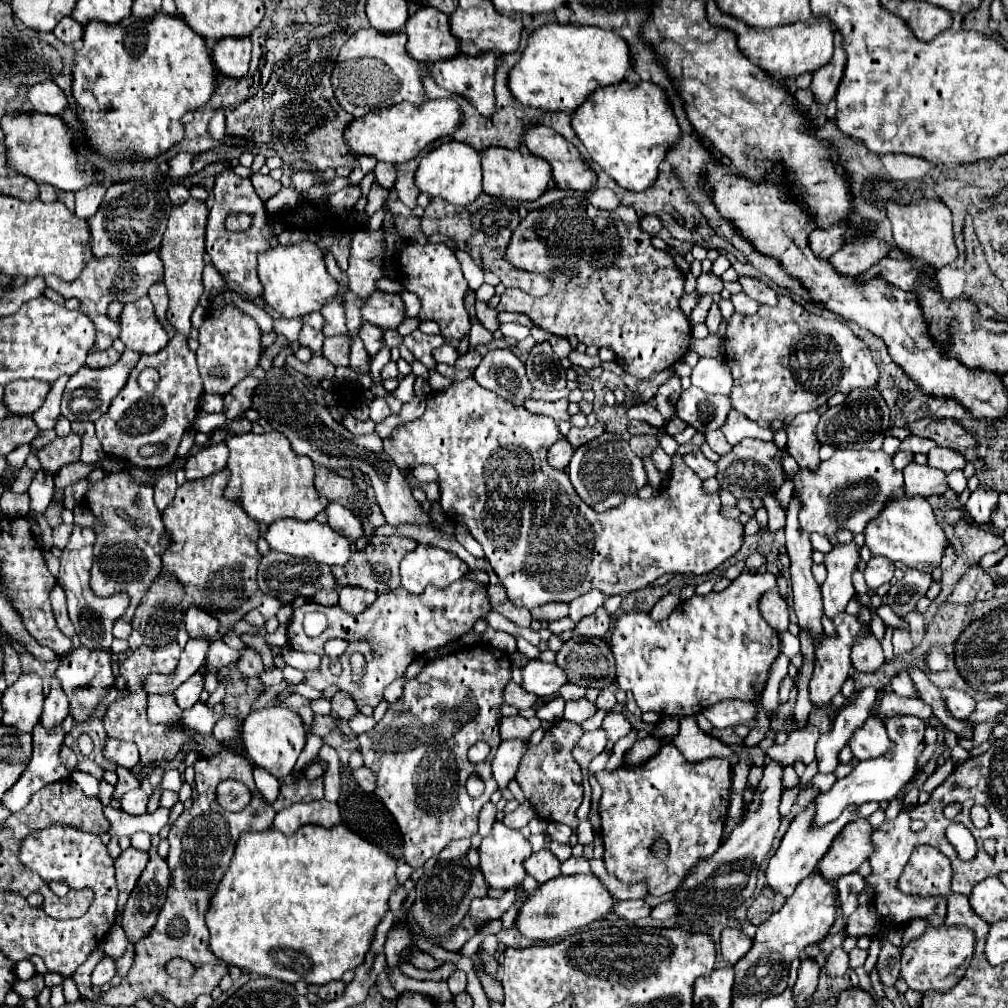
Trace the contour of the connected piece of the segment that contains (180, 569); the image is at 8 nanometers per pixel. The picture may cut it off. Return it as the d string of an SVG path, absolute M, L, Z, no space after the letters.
M225 467L209 477L185 481L177 489L175 499L163 513L165 529L173 539L171 547L165 551L163 571L173 573L183 583L187 595L223 625L241 621L251 609L271 619L273 603L261 603L263 593L257 587L257 567L261 561L257 541L261 537L261 527L247 517L237 501L225 499L227 481L229 469Z

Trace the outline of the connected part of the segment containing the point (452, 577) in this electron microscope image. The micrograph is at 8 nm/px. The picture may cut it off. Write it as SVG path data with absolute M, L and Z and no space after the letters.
M419 543L401 561L401 585L409 593L423 593L427 585L445 587L467 575L469 567L453 551Z

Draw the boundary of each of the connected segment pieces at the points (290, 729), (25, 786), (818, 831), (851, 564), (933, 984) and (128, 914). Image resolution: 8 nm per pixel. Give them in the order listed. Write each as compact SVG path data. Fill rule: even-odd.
M281 705L251 711L241 723L241 739L243 739L243 747L249 755L249 759L257 767L267 769L277 779L283 779L287 773L291 773L291 769L305 745L305 733L307 731L305 731L301 717L295 711L291 711L289 707L281 707Z
M41 721L35 725L33 729L33 757L31 763L27 765L25 773L21 775L21 779L17 781L17 785L13 785L13 789L9 789L9 793L5 793L5 797L1 799L1 805L7 807L9 811L21 811L33 793L37 793L41 787L55 783L55 781L63 781L69 777L69 771L65 765L59 763L59 747L65 739L65 731L61 725L53 725L53 727L45 727Z
M809 801L809 803L797 813L797 817L791 821L791 825L789 825L789 829L787 829L787 833L785 833L781 845L779 845L779 849L777 849L775 855L769 859L767 885L773 887L775 891L781 891L785 897L789 897L789 895L795 891L795 887L797 887L807 875L811 875L811 873L817 869L819 861L821 861L821 859L825 857L825 853L829 851L833 839L841 833L841 829L843 829L847 823L851 823L851 821L857 817L859 807L857 807L857 805L849 805L835 821L831 821L831 823L827 823L827 825L821 825L821 827L817 827L817 825L813 823L815 813L817 813L817 805L815 805L815 801Z
M857 543L833 545L833 549L825 555L827 579L821 585L821 593L823 593L825 615L829 619L845 611L845 605L855 597L855 587L851 583L851 577L857 571L857 563L859 563Z
M941 925L941 927L927 927L927 931L911 939L905 949L901 951L901 977L913 991L927 991L939 989L947 991L957 983L957 977L963 975L965 967L969 965L975 949L975 933L961 925Z
M151 837L151 849L149 849L149 863L145 871L141 873L135 889L129 895L129 901L125 905L123 913L123 929L131 943L141 941L147 933L151 933L157 915L161 911L161 905L165 903L167 887L169 887L169 867L165 859L157 855L159 837Z

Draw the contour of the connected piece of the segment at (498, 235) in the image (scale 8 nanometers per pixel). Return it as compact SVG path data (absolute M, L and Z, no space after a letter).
M483 193L475 203L471 203L469 207L457 207L457 205L449 205L449 201L441 199L441 197L433 197L429 201L429 205L425 207L425 213L421 217L421 229L425 235L447 235L451 237L457 247L465 253L471 255L471 259L483 269L483 271L493 271L501 283L505 287L519 287L523 291L527 291L529 295L541 297L547 295L551 291L551 279L545 275L535 275L531 271L525 269L517 269L515 265L511 265L505 259L505 251L507 245L511 241L513 229L519 225L519 211L517 211L519 203L511 201L511 199L501 199L501 197L493 197Z

